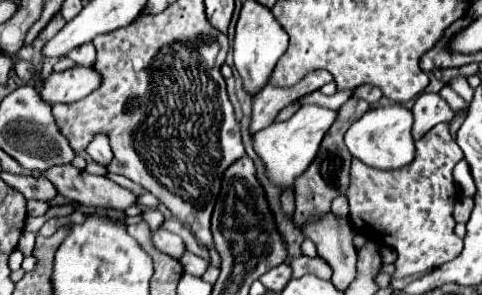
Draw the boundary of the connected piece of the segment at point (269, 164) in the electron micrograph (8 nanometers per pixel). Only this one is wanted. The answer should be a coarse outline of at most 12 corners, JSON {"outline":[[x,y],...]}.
{"outline":[[301,105],[255,133],[253,147],[281,187],[315,159],[337,111]]}

